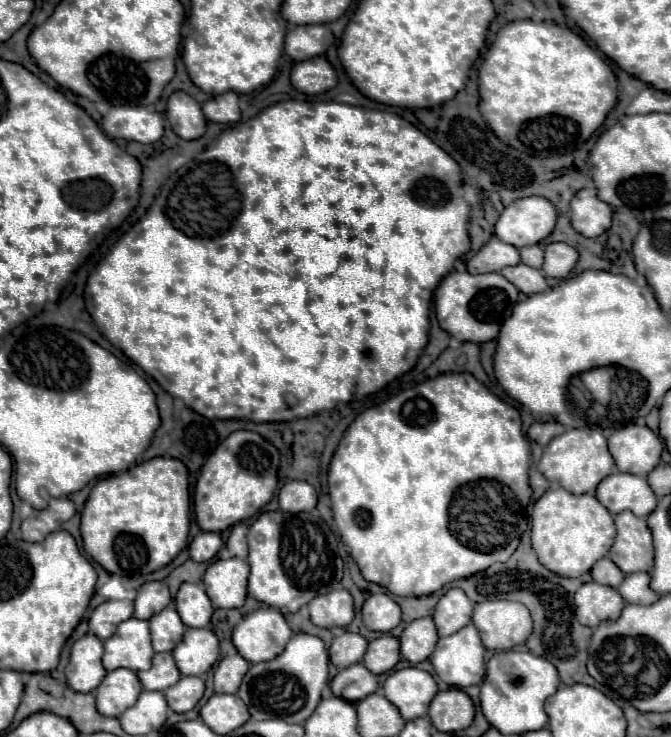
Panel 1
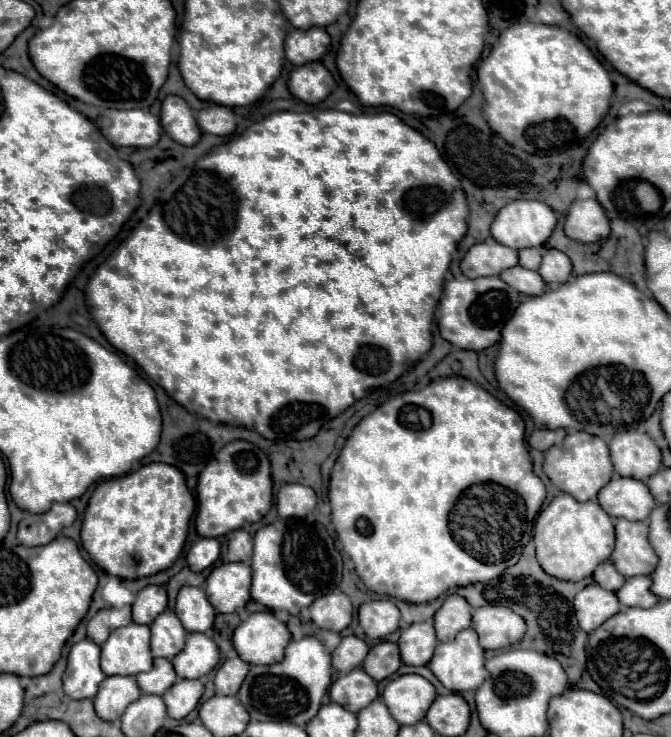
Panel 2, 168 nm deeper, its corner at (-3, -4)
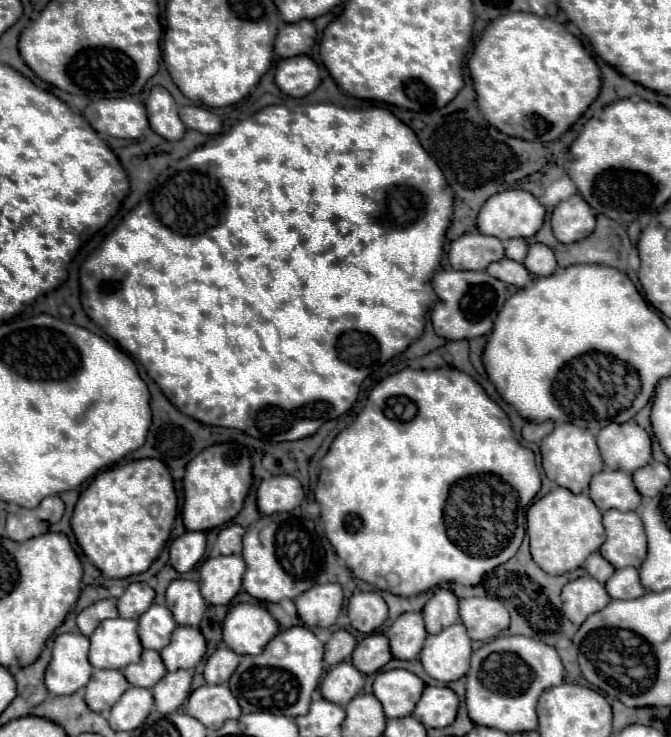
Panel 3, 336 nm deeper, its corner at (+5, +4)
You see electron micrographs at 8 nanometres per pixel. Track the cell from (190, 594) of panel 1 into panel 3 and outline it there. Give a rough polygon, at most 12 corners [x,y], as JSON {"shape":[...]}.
{"shape":[[174,580],[166,606],[180,626],[198,626],[206,602],[194,580]]}

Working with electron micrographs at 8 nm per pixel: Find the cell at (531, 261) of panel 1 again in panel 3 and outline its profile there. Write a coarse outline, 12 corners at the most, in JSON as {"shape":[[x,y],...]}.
{"shape":[[524,238],[504,242],[506,258],[522,262],[528,244]]}

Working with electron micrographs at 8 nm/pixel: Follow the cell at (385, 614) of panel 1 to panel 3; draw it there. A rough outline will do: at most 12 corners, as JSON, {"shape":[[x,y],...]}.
{"shape":[[354,592],[348,616],[370,634],[388,618],[378,592]]}

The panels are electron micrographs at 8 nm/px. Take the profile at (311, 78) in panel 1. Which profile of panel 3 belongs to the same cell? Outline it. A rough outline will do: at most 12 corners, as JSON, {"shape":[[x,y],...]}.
{"shape":[[312,58],[278,62],[278,88],[302,98],[320,84]]}

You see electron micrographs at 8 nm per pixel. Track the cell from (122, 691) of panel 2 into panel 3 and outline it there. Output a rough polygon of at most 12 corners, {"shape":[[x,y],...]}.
{"shape":[[94,670],[86,704],[108,712],[130,684],[120,670]]}

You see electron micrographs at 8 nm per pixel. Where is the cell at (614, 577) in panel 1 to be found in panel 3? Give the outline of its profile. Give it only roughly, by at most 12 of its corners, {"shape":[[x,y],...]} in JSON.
{"shape":[[600,552],[586,558],[584,570],[602,584],[614,572]]}

